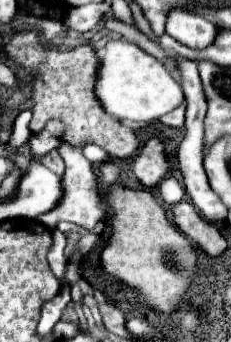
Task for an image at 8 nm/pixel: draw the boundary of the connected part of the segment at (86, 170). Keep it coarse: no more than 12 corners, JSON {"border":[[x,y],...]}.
{"border":[[62,143],[64,197],[35,220],[94,229],[106,219],[84,145]]}

